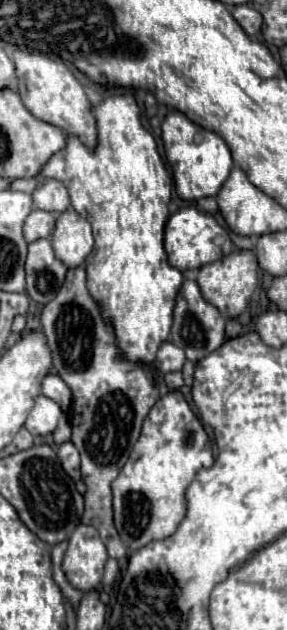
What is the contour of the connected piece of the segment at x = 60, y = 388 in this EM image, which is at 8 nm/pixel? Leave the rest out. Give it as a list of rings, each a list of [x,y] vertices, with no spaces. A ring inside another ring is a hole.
[[[53,373],[45,375],[43,381],[41,381],[41,393],[45,397],[53,399],[55,403],[59,403],[63,411],[67,411],[71,407],[71,391],[59,375],[53,375]]]

